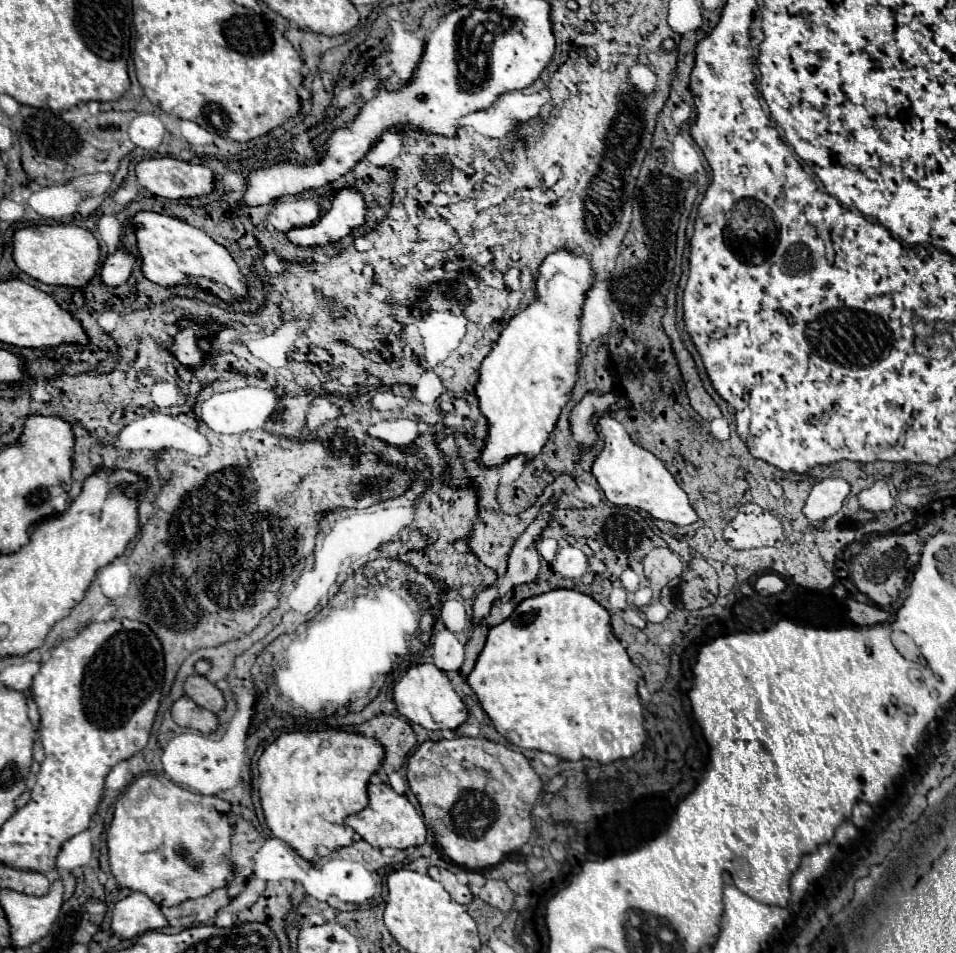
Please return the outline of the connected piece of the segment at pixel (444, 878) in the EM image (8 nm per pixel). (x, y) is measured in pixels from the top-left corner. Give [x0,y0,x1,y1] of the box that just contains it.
[429,866,473,904]

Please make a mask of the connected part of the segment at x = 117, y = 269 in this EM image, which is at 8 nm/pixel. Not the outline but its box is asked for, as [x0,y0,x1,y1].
[101,248,135,286]

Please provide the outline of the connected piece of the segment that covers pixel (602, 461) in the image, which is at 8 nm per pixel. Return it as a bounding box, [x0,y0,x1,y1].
[591,416,697,526]

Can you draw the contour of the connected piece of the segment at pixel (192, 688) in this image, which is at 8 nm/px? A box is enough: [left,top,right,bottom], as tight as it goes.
[183,674,225,712]

